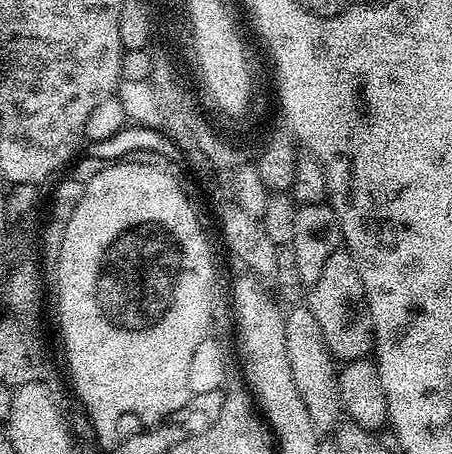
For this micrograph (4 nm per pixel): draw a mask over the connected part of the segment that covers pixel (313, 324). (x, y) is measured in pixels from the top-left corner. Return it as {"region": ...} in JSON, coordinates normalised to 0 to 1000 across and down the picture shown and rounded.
{"region":[[[675,670],[644,672],[631,685],[628,698],[628,767],[637,767],[646,837],[664,863],[664,881],[673,881],[673,901],[681,905],[695,945],[706,958],[728,958],[761,912],[748,861],[743,793],[717,749],[717,731],[708,731],[708,711]]]}

